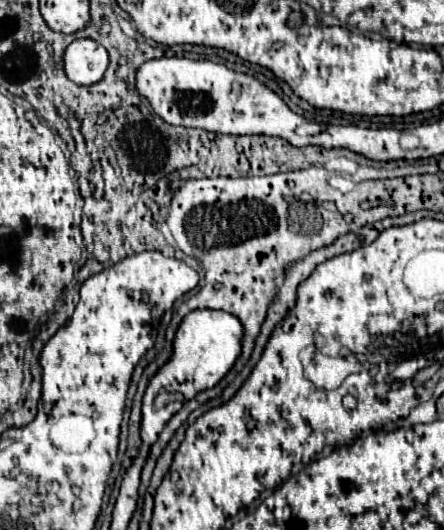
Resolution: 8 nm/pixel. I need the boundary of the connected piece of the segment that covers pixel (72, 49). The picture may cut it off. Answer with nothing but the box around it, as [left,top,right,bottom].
[63,38,109,86]

